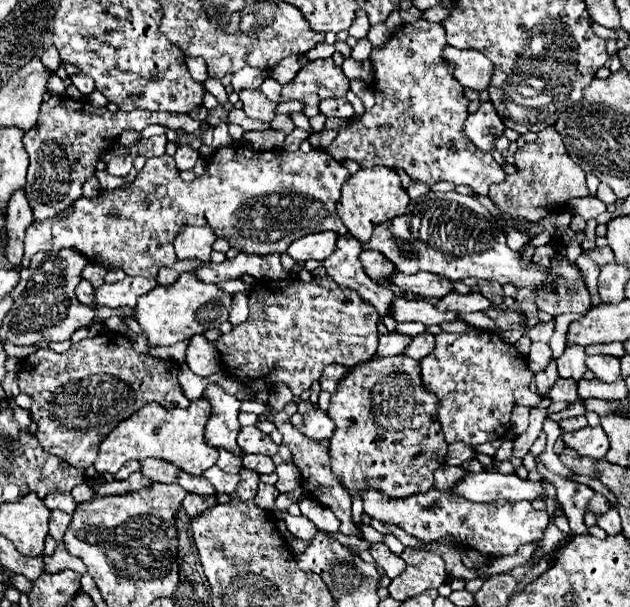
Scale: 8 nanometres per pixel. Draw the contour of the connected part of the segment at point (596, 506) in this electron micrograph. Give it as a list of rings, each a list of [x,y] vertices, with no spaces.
[[[594,495],[594,499],[586,505],[586,513],[594,513],[596,517],[600,517],[604,511],[608,511],[610,509],[610,503],[608,503],[608,499],[606,497],[602,497],[602,495]]]

